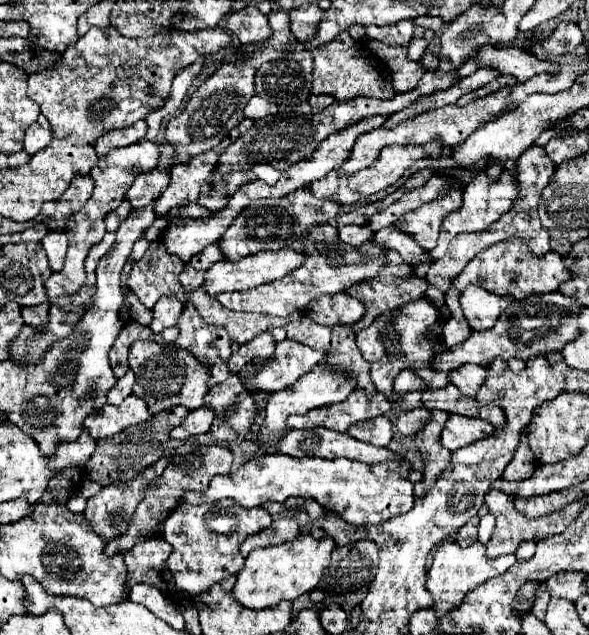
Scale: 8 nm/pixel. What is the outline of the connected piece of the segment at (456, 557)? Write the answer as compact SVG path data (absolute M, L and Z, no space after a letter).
M444 541L434 553L434 561L432 561L432 567L428 569L428 579L426 579L426 589L434 597L434 609L448 611L450 607L460 603L464 593L468 593L472 587L484 583L484 579L504 573L512 563L516 563L516 555L512 555L512 553L496 557L496 559L486 557L486 545L480 541L472 543L466 549L456 547L456 543Z

